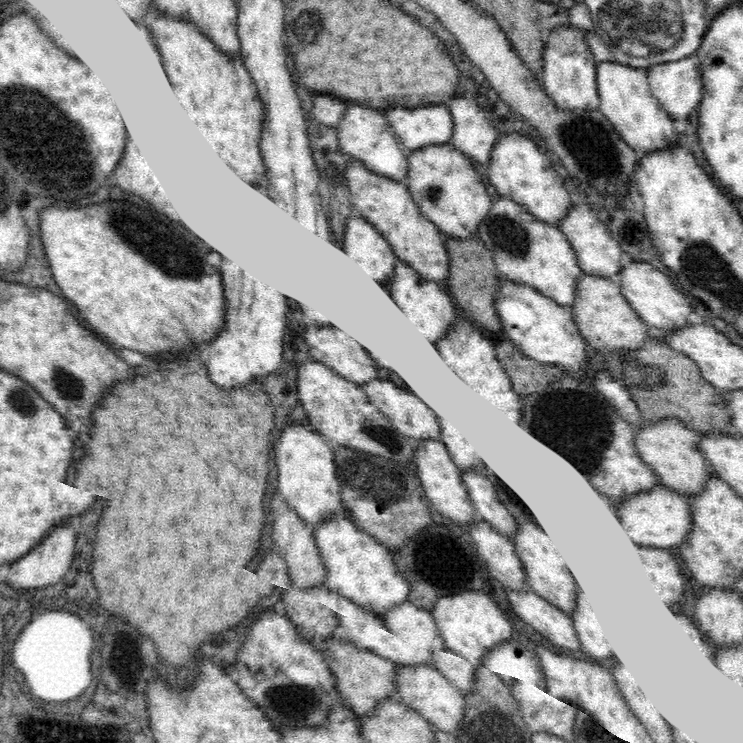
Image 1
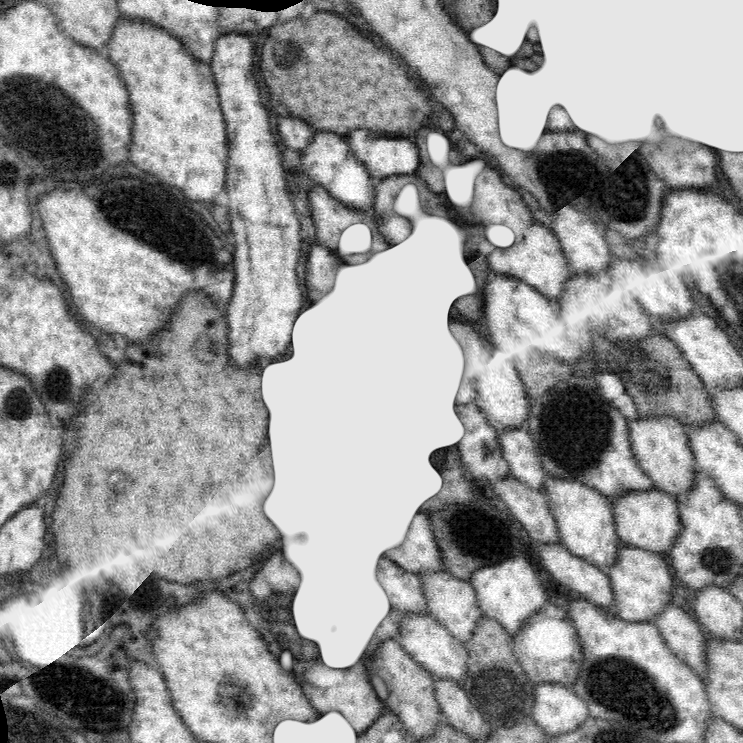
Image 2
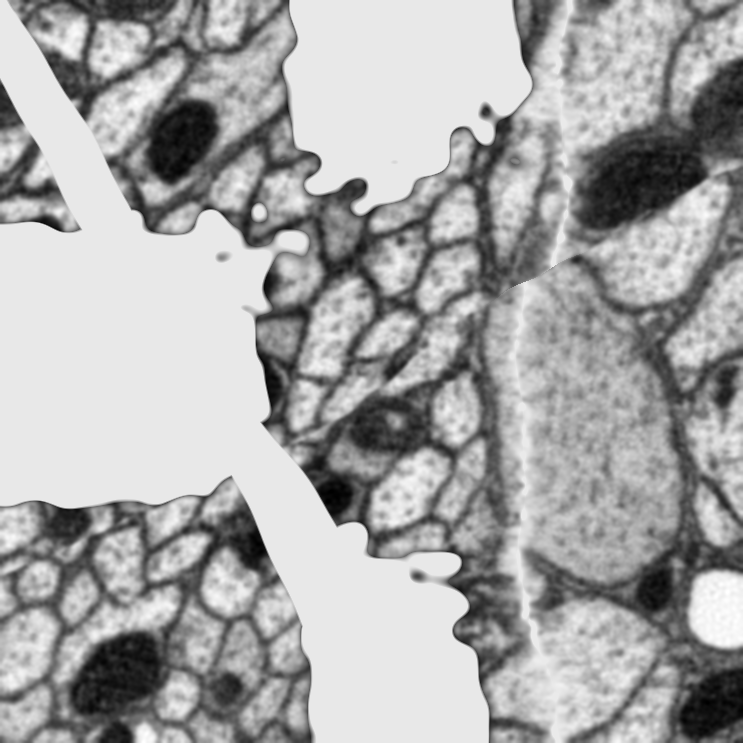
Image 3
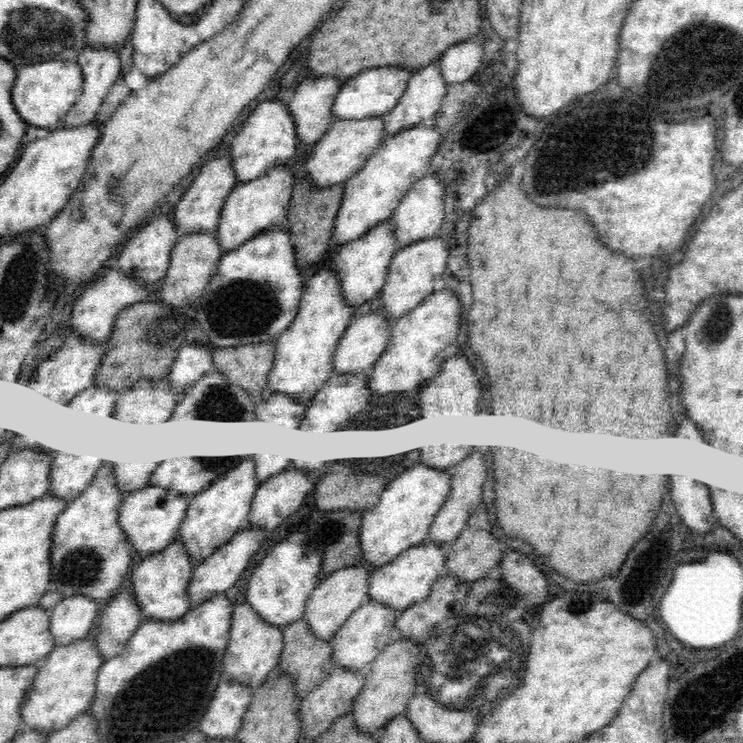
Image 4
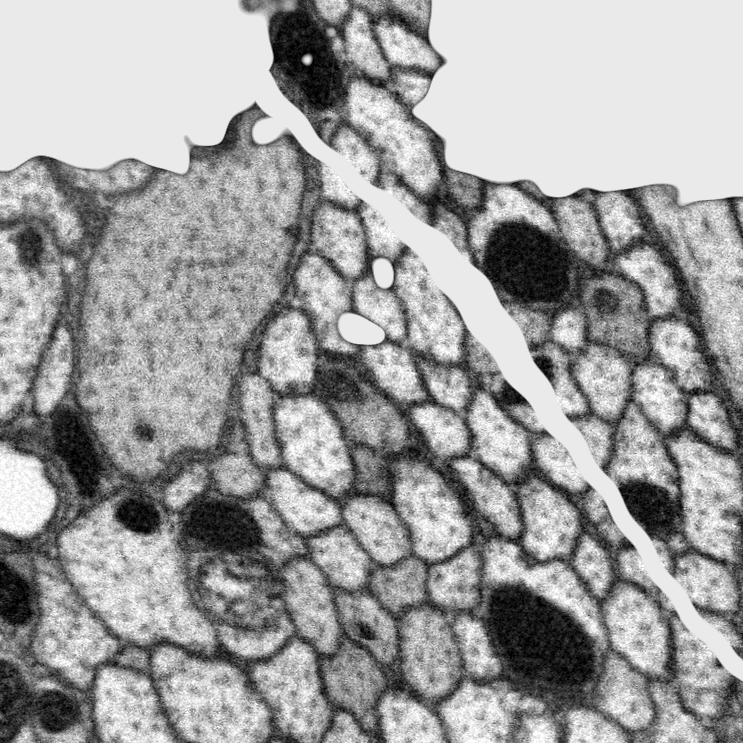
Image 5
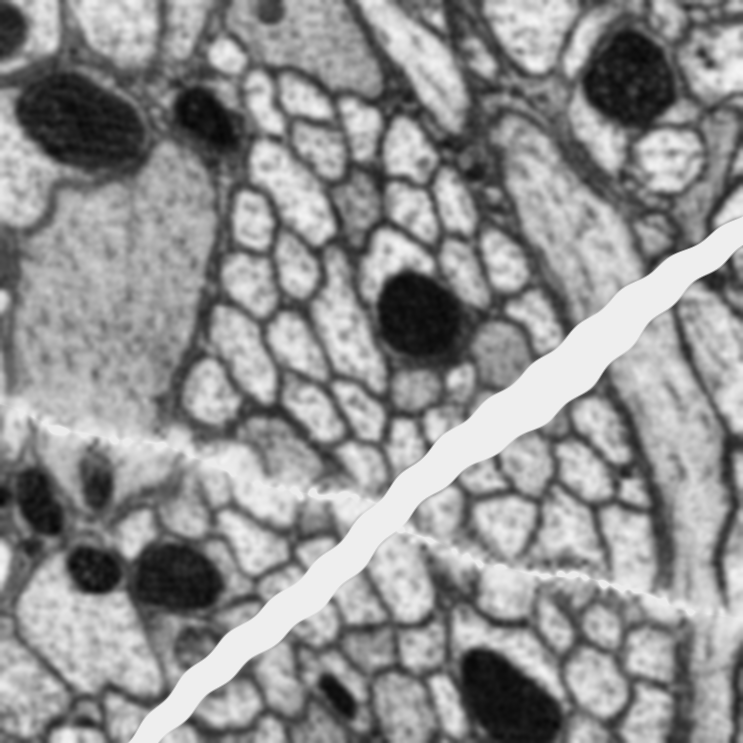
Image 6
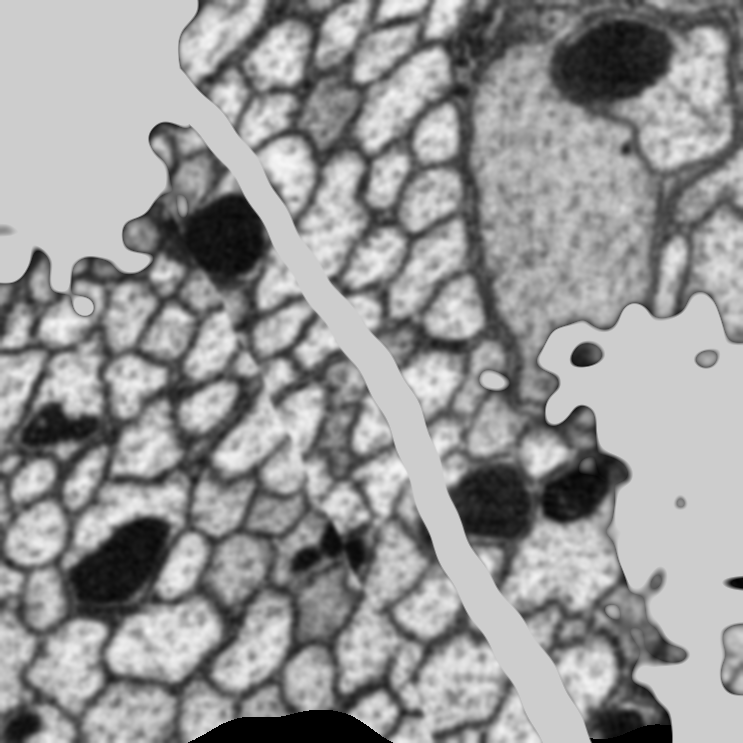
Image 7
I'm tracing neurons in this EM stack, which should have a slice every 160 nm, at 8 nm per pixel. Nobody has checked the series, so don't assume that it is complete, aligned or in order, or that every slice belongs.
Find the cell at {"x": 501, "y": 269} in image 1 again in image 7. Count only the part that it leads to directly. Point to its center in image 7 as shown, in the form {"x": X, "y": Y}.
{"x": 270, "y": 114}

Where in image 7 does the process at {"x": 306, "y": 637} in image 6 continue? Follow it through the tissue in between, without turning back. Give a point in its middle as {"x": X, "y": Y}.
{"x": 345, "y": 507}

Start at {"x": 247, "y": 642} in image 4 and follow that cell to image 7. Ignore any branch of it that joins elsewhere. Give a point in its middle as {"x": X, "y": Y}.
{"x": 218, "y": 507}

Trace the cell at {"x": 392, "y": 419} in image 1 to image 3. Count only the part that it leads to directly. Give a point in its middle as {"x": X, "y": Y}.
{"x": 390, "y": 334}

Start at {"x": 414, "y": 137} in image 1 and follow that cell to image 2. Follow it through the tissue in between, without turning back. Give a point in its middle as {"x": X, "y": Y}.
{"x": 380, "y": 157}

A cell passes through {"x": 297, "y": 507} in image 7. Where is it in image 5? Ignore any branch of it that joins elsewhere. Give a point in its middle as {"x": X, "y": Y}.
{"x": 402, "y": 584}

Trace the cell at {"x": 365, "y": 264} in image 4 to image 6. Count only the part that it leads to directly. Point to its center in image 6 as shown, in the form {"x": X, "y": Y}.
{"x": 298, "y": 274}

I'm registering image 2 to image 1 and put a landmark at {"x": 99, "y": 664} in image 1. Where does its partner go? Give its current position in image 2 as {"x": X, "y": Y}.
{"x": 124, "y": 623}

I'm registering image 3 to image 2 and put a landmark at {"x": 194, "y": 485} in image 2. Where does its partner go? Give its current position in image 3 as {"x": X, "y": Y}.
{"x": 542, "y": 473}

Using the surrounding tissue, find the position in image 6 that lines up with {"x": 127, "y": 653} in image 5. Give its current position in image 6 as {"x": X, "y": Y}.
{"x": 93, "y": 724}

